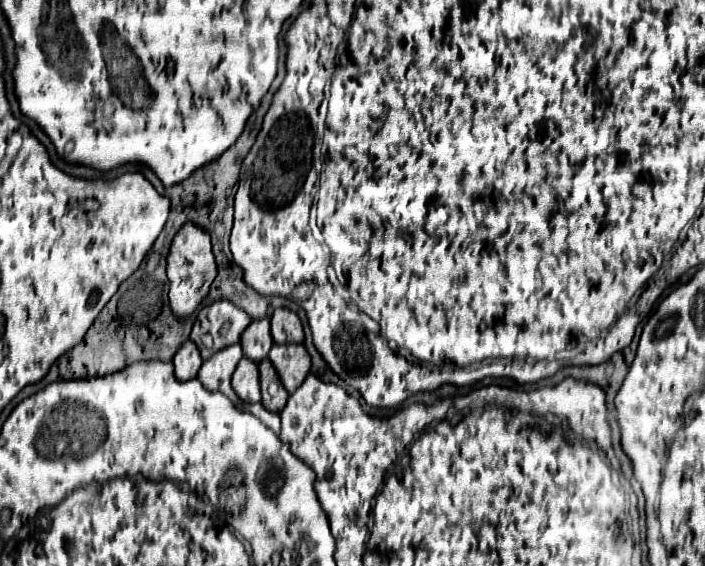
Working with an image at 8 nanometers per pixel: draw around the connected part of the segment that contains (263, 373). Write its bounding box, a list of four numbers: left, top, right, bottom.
[258,359,288,413]

